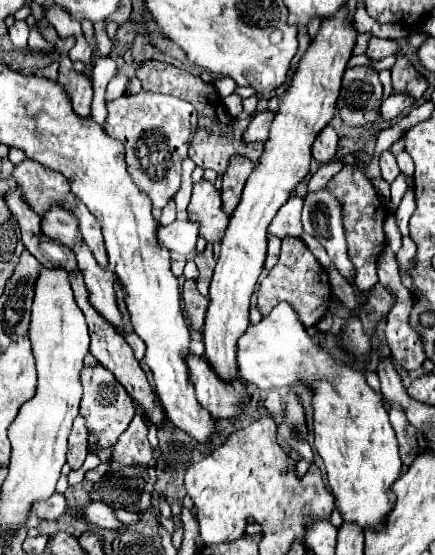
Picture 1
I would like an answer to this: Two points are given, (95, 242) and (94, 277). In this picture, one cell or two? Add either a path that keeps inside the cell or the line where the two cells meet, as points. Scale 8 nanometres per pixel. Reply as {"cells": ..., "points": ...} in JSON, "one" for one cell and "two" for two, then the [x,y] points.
{"cells":"two","points":[[79,235],[83,236],[85,243],[89,246],[89,249],[91,250],[92,256],[95,256],[96,264],[99,264],[100,268],[108,268]]}

